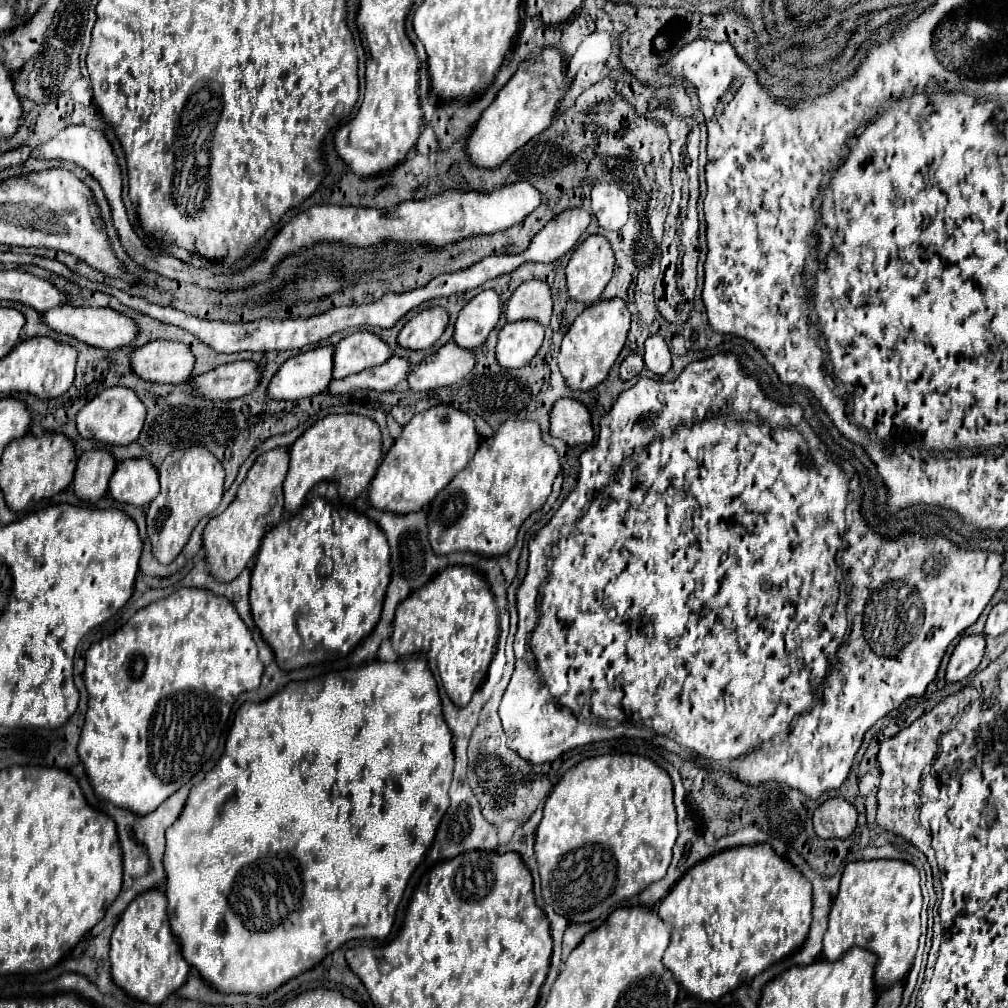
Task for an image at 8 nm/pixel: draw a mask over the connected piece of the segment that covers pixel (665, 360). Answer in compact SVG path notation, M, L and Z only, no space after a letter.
M653 334L647 338L643 360L645 360L645 366L655 376L665 376L671 370L671 352L659 334Z

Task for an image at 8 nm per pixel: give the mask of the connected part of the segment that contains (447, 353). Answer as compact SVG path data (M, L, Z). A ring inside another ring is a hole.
M449 342L413 368L413 374L409 374L409 388L413 392L429 392L453 386L473 372L475 362L475 350Z

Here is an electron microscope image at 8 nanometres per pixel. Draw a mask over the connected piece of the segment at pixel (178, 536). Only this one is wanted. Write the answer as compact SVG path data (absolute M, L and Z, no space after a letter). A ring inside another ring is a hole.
M191 446L183 450L175 450L165 456L163 464L159 466L159 480L161 480L161 492L159 496L149 504L147 508L147 534L153 544L153 554L161 564L171 564L183 546L187 544L191 530L197 526L197 522L203 516L209 516L221 502L223 496L223 480L225 480L225 470L219 464L219 460L205 448L205 446Z

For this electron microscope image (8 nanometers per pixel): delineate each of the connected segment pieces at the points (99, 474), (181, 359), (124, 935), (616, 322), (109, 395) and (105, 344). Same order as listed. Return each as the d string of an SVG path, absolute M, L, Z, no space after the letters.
M89 450L83 452L73 480L73 490L81 500L97 502L107 492L111 474L115 472L117 460L107 450Z
M155 340L133 352L133 372L159 384L185 384L193 376L195 356L181 342Z
M151 888L139 894L121 914L111 934L111 976L127 994L147 1002L161 1004L169 994L181 988L189 972L183 960L181 944L169 930L167 898L161 890Z
M611 298L593 304L575 318L571 330L565 334L561 342L561 352L559 352L559 370L569 388L589 390L605 380L607 372L611 370L611 366L619 358L621 348L627 342L629 324L631 324L631 314L621 298Z
M113 386L113 388L105 388L89 404L81 408L81 412L77 414L77 430L83 438L93 438L97 442L115 444L115 446L127 446L139 438L145 416L147 410L133 390Z
M59 306L57 310L51 310L49 314L43 314L43 320L57 332L75 336L77 340L103 348L103 350L115 350L121 346L131 346L135 344L139 336L139 326L135 320L111 310L111 308L79 308L79 306Z

